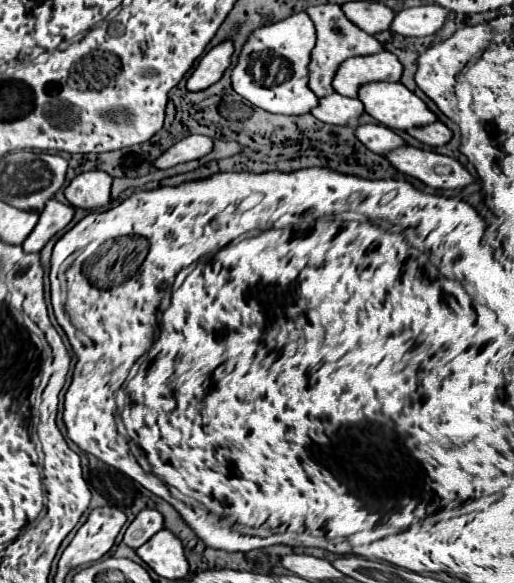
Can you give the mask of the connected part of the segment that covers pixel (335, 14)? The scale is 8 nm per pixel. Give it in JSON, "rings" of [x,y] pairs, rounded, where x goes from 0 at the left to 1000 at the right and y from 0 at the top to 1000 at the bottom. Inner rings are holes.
{"rings":[[[656,7],[601,10],[593,21],[605,27],[605,34],[613,41],[613,55],[617,55],[617,79],[609,82],[605,106],[601,106],[601,148],[605,148],[609,161],[617,168],[625,168],[625,165],[636,165],[648,158],[644,137],[648,137],[663,106],[671,106],[683,96],[733,93],[745,86],[745,79],[722,58],[698,51],[687,38],[679,38]]]}

